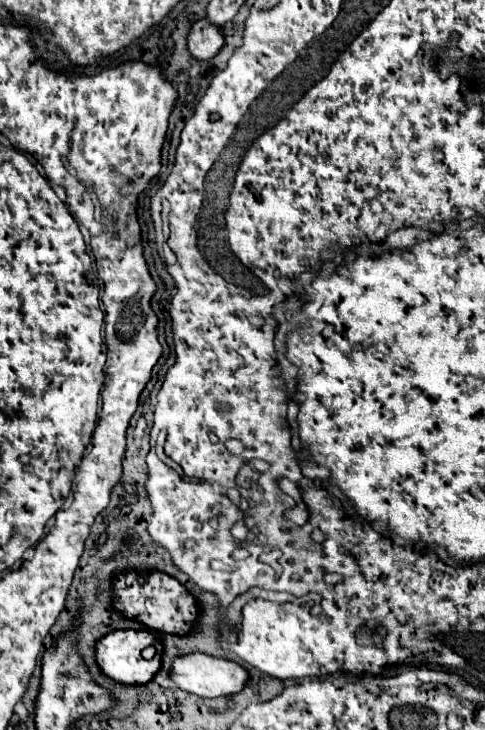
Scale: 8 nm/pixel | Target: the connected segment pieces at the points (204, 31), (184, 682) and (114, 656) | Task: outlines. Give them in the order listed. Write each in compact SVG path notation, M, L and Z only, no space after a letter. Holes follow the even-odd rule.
M206 18L194 22L188 34L188 52L196 60L210 60L222 48L224 38L216 26L212 26Z
M184 654L184 656L176 656L170 664L170 672L168 672L170 680L184 692L196 694L200 698L218 698L218 696L228 696L234 692L240 692L248 680L248 672L230 660L224 658L214 658L208 654Z
M116 630L116 632L102 636L96 642L96 662L98 662L100 670L118 684L144 686L146 682L150 682L160 668L160 652L162 652L162 644L158 644L158 640L154 640L154 634L150 630ZM148 646L156 648L156 656L150 660L144 660L142 650Z

